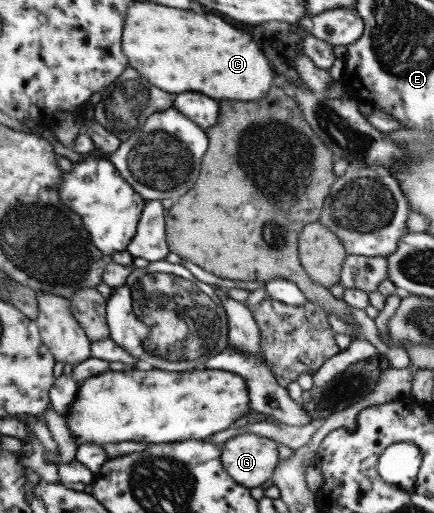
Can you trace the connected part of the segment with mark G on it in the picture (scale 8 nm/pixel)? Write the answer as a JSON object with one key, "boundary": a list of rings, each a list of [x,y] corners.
{"boundary":[[[253,433],[232,436],[220,448],[219,462],[226,474],[243,487],[265,487],[278,463],[276,442]]]}

